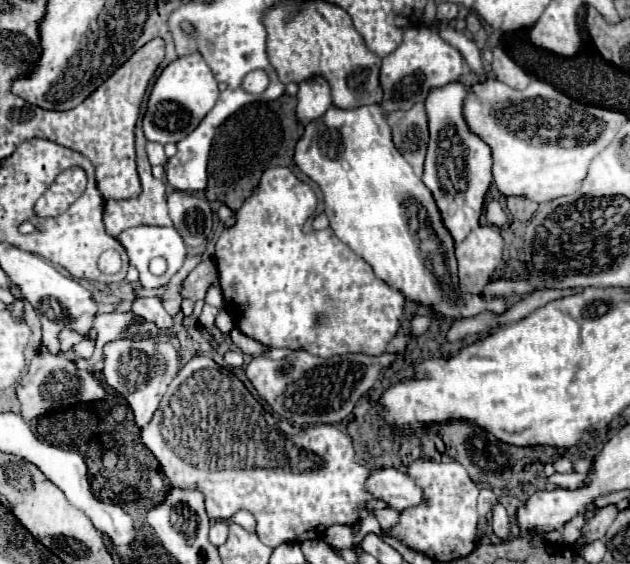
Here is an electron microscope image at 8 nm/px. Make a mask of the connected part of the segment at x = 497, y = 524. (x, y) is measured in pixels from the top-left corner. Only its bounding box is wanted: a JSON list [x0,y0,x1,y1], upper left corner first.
[491,503,509,537]

